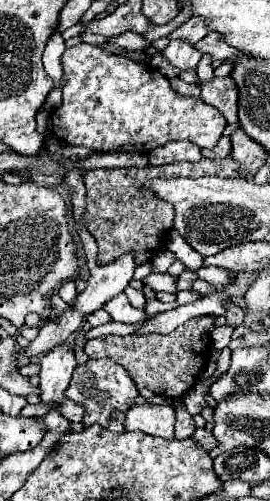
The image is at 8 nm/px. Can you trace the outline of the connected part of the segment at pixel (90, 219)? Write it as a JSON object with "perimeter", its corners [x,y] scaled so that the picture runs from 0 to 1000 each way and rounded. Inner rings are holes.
{"perimeter":[[[744,317],[744,321],[656,321],[633,329],[596,333],[433,333],[433,337],[344,337],[315,349],[322,373],[322,413],[307,425],[307,441],[322,461],[352,473],[367,509],[359,525],[419,525],[463,505],[485,505],[507,517],[507,529],[530,529],[574,513],[589,501],[589,477],[619,477],[626,461],[641,457],[641,413],[604,397],[581,397],[567,381],[552,381],[530,365],[574,353],[633,357],[633,353],[752,353],[752,349],[804,349],[804,353],[915,353],[885,341],[878,321],[863,317]]]}

